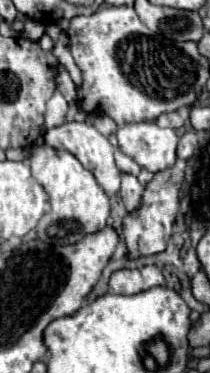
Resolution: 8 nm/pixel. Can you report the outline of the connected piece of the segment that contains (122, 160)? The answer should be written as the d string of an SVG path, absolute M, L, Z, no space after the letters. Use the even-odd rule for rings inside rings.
M116 148L116 152L114 152L114 156L116 156L116 166L118 166L118 170L128 172L128 174L140 174L140 166L138 166L132 158L128 158L126 154L122 154L118 148Z

